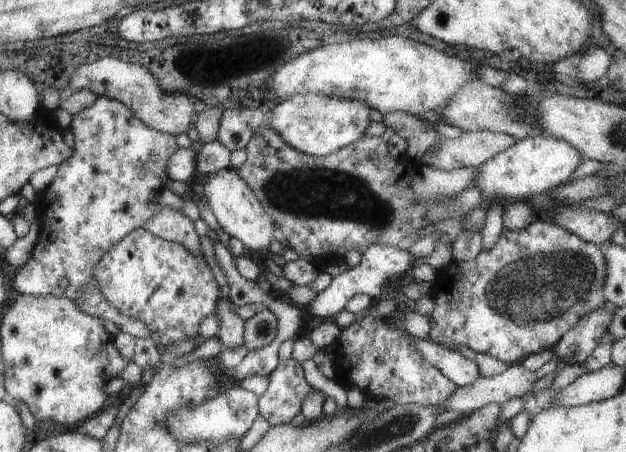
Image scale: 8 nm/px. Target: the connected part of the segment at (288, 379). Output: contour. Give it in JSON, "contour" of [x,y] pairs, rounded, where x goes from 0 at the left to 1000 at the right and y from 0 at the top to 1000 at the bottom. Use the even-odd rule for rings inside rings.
{"contour":[[[468,792],[447,796],[428,838],[430,854],[414,878],[415,916],[431,940],[463,936],[482,905],[487,878],[503,861],[490,847],[482,808]]]}

